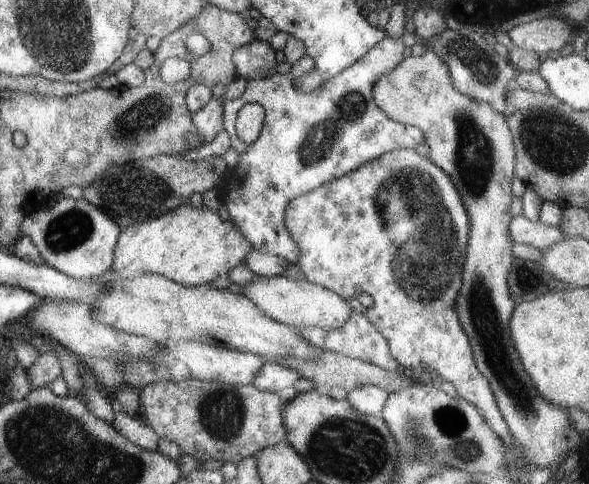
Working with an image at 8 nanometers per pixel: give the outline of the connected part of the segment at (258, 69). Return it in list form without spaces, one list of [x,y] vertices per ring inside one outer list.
[[[254,39],[235,49],[231,61],[237,77],[247,82],[264,79],[276,72],[279,58],[267,41]]]

